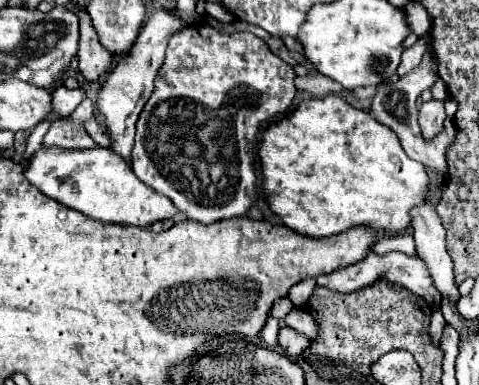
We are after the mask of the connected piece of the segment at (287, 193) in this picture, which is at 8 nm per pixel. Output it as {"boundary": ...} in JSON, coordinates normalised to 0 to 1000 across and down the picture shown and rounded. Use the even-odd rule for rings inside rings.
{"boundary":[[[678,249],[678,255],[645,255],[645,260],[633,260],[620,286],[612,296],[603,296],[599,306],[566,322],[553,348],[549,348],[549,364],[545,364],[545,384],[541,384],[541,410],[545,410],[545,436],[549,436],[549,488],[557,499],[557,519],[562,519],[562,535],[574,556],[582,556],[591,566],[591,582],[624,608],[641,608],[641,613],[653,613],[653,618],[678,618],[678,613],[699,613],[699,608],[712,608],[712,603],[724,603],[741,587],[766,587],[766,592],[779,592],[783,603],[804,603],[812,613],[829,613],[829,608],[846,608],[858,587],[858,545],[866,535],[879,535],[891,525],[891,509],[896,509],[896,483],[900,483],[900,468],[891,457],[891,442],[883,426],[858,416],[846,395],[841,395],[841,379],[833,374],[833,358],[804,327],[804,322],[791,322],[770,291],[758,291],[749,281],[737,281],[720,255],[712,249]]]}

